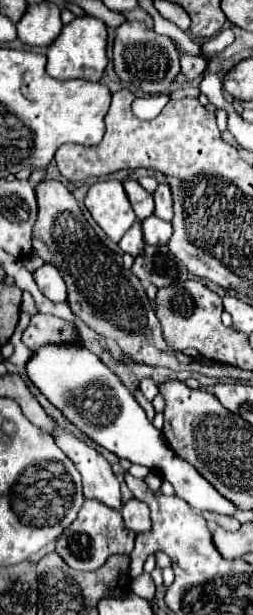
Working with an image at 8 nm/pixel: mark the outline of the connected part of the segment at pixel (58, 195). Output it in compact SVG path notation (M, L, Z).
M41 181L37 185L39 215L33 227L33 251L49 265L57 267L67 283L67 301L71 311L105 339L117 341L121 351L133 361L151 367L167 367L173 371L195 371L207 377L231 377L231 367L205 357L187 357L167 347L161 325L155 317L151 301L141 281L123 267L123 257L101 243L91 225L79 215L79 205L67 187L59 181Z

